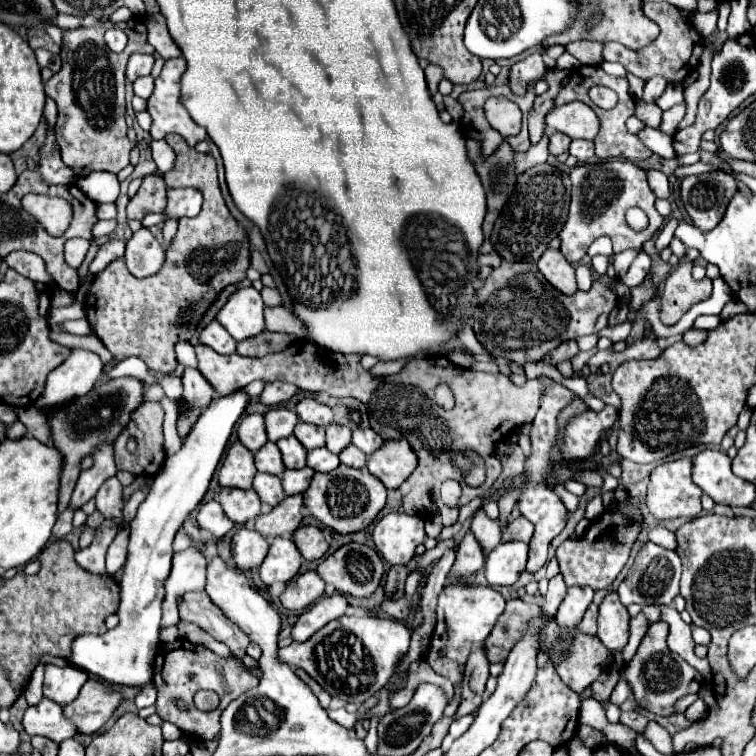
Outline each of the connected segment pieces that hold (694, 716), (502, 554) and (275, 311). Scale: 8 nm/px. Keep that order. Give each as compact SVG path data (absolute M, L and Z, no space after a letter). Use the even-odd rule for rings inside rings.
M699 697L699 699L685 711L685 717L687 717L691 723L695 723L695 721L701 721L703 717L707 717L707 713L709 713L709 707L707 707L707 703Z
M509 541L509 543L499 543L491 555L485 561L485 577L489 581L489 585L513 585L519 577L521 571L525 571L525 563L527 563L527 553L529 553L529 545L521 543L521 541Z
M265 307L265 327L269 331L281 333L295 333L299 339L305 335L303 323L283 307Z

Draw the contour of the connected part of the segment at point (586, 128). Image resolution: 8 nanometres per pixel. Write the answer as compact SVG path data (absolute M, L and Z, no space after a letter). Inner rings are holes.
M565 103L555 107L547 119L547 129L561 131L571 139L595 139L599 133L599 119L585 103Z

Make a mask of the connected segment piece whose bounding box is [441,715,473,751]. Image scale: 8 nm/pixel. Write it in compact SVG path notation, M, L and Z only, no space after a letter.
M465 715L465 717L459 717L457 721L453 721L451 727L449 727L449 733L447 733L447 737L445 737L443 745L441 745L441 749L447 751L447 749L451 747L451 743L453 743L457 737L461 737L461 735L469 729L471 723L473 723L473 717L471 717L471 715Z

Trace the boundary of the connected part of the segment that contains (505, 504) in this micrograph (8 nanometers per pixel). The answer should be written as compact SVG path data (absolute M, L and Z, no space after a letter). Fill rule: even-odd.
M517 487L511 489L511 491L505 491L505 493L501 495L501 499L499 499L499 511L501 511L499 523L501 523L501 527L507 525L507 517L511 515L511 509L513 509L513 505L515 505L517 499L519 499L519 489L517 489Z

